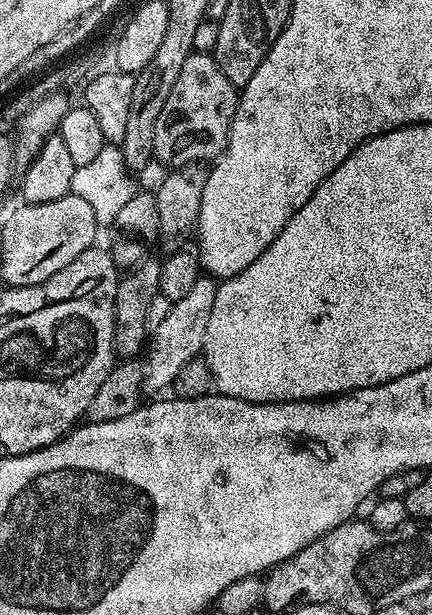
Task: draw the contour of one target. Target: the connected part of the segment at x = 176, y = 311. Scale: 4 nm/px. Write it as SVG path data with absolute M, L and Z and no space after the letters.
M212 277L197 278L195 285L187 291L187 296L170 305L163 324L159 324L159 328L151 331L147 353L143 358L145 368L143 390L146 395L153 394L156 390L168 391L172 387L175 376L179 376L179 371L183 369L183 364L187 364L204 351L207 320L211 320L211 304L215 304L216 291L217 282Z

